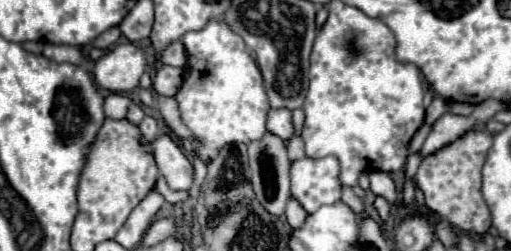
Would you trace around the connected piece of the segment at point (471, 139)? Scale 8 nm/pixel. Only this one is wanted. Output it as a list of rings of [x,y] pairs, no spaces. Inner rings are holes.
[[[472,129],[462,137],[458,137],[454,143],[424,157],[418,167],[418,173],[414,175],[414,185],[424,193],[426,207],[440,219],[446,219],[456,231],[470,235],[484,235],[492,227],[492,215],[480,191],[482,165],[486,161],[490,145],[492,135],[488,131]]]

